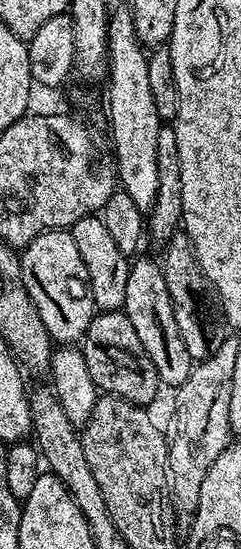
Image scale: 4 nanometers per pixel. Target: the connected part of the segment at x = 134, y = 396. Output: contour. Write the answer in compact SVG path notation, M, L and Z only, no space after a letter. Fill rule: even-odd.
M96 312L95 318L85 331L81 348L85 355L85 367L89 367L89 375L93 375L93 383L104 394L120 397L134 405L150 406L150 401L161 390L161 382L149 355L145 355L145 347L141 347L141 339L137 339L137 331L133 331L133 323L122 313Z

